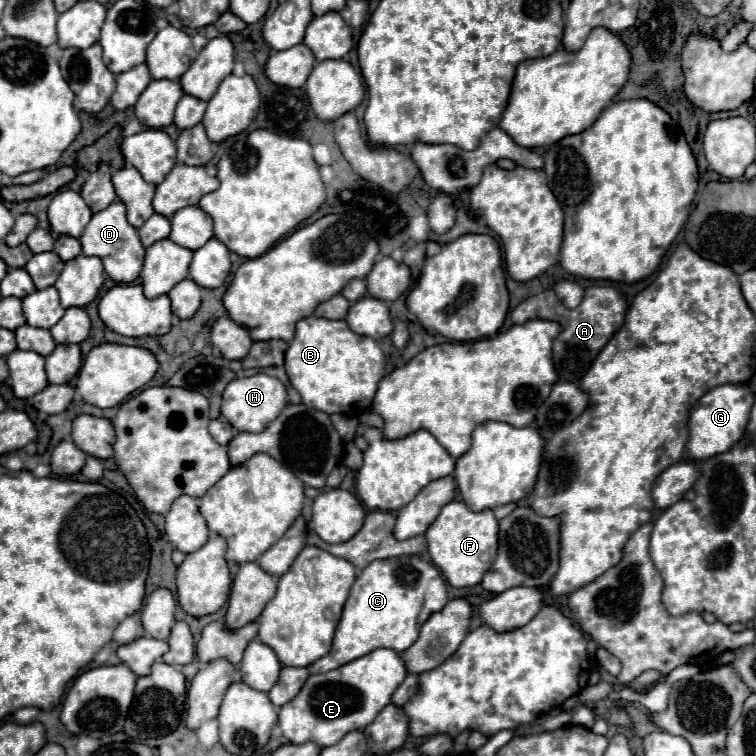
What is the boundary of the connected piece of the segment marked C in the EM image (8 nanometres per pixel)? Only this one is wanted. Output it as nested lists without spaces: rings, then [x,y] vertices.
[[[404,555],[392,559],[372,561],[356,577],[350,597],[344,605],[342,619],[336,627],[332,649],[326,657],[318,659],[308,667],[310,675],[338,669],[340,665],[354,661],[378,647],[394,649],[396,653],[406,651],[418,637],[420,625],[448,601],[446,583],[434,563],[418,557]]]

